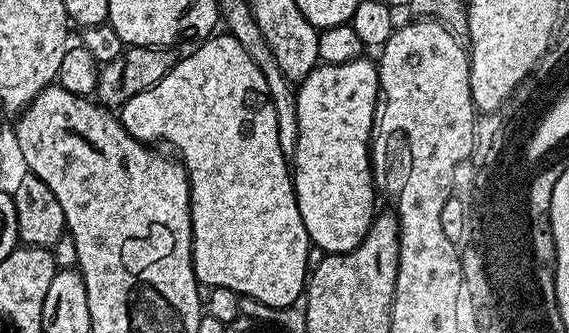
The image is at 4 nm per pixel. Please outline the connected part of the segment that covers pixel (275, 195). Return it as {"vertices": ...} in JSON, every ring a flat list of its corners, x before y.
{"vertices":[[229,34,211,35,197,45,195,52,190,52,179,59,178,64,170,73,164,74,155,85,144,90,135,97,128,98,120,109,120,119,128,134,132,134,141,141,167,140,170,144,178,147,177,155,186,166,186,172,190,175,190,225,194,231,194,273,199,285,210,288,231,288,238,293,239,297,247,298,251,296,254,300,259,300,259,305,267,308,285,310,289,304,294,304,303,299,304,289,308,279,308,269,311,267,308,262,308,254,312,247,310,235,304,226,304,218,300,218,300,210,296,202,294,193,294,182,292,179,292,168,288,163,288,158,282,153,280,138,276,134,276,110,270,104,268,94,268,82,252,62,248,50,236,42,236,38]]}

